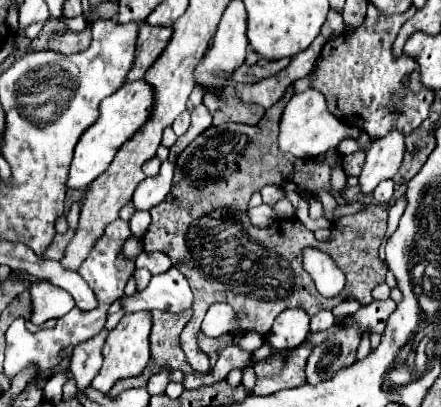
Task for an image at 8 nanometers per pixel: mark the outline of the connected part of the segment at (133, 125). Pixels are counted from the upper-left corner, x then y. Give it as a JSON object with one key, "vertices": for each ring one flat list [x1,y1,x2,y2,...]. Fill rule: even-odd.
{"vertices":[[144,80,124,84,120,90,116,90,116,94,104,98,104,102,100,102,100,118,80,136,80,142,74,148,74,158,70,164,66,188,84,190,92,180,96,180,110,166,118,148,126,140,130,140,138,132,138,128,148,120,152,104,154,104,154,94]]}

